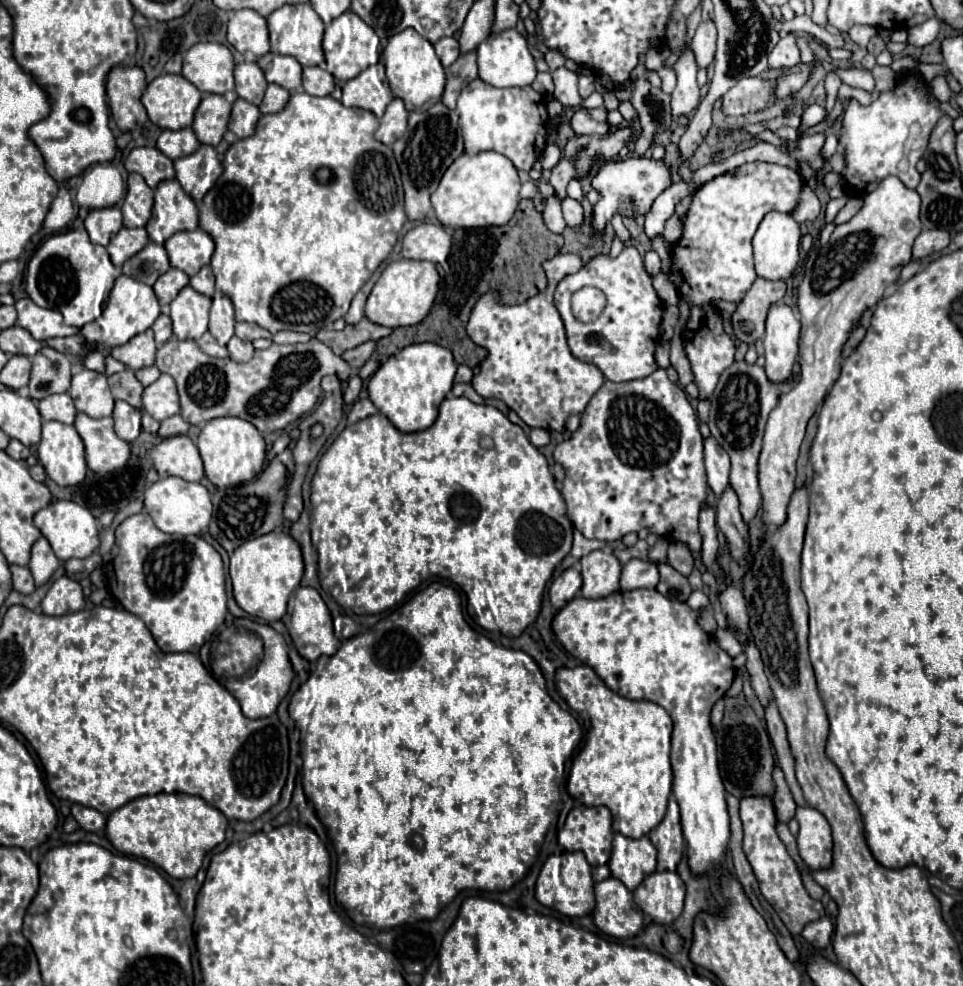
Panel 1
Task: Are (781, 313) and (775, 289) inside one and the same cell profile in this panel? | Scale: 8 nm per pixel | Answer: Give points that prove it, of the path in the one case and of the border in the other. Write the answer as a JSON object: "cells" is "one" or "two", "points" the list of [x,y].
{"cells":"two","points":[[762,339],[765,333],[765,320],[767,319],[767,312],[769,311],[771,304],[776,304],[777,302],[786,300]]}

